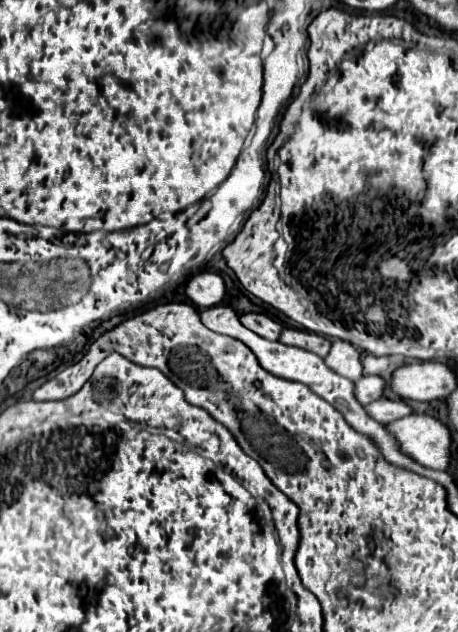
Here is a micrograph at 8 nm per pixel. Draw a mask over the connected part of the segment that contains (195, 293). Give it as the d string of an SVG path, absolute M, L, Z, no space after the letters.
M198 272L188 278L184 284L184 294L186 298L196 306L196 308L210 308L222 302L226 294L224 280L216 272Z

